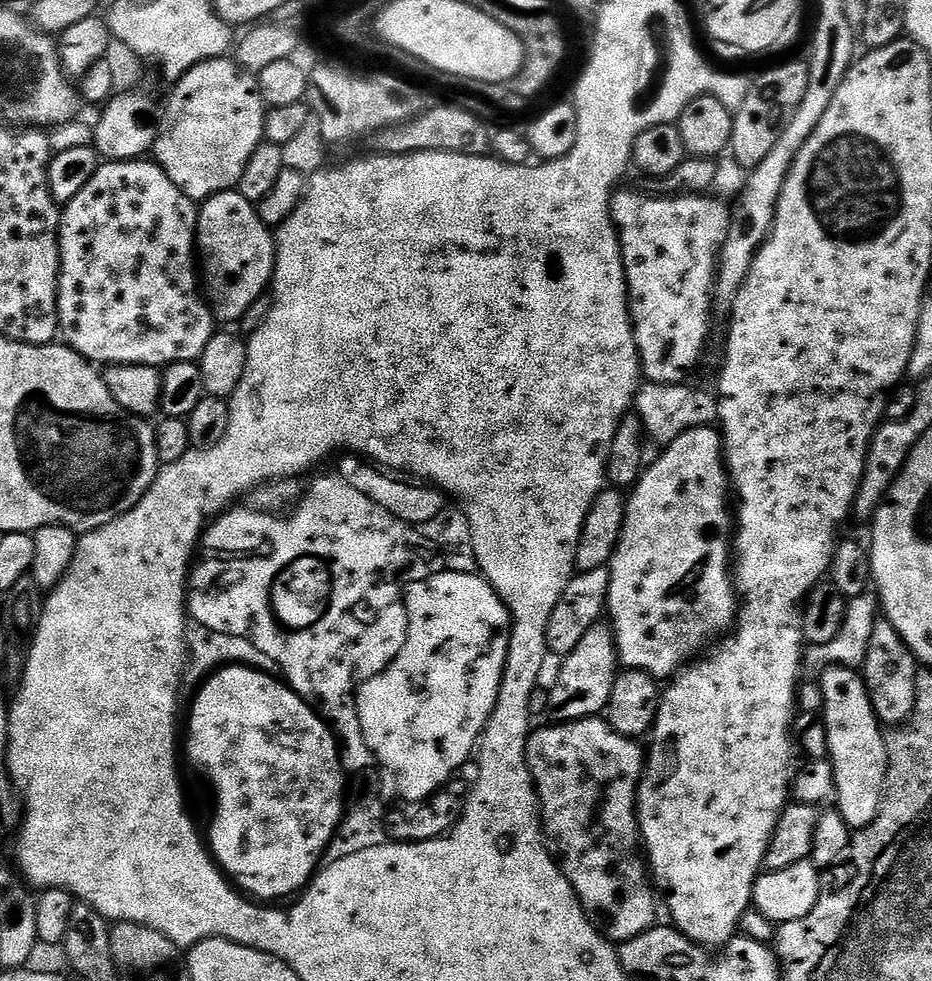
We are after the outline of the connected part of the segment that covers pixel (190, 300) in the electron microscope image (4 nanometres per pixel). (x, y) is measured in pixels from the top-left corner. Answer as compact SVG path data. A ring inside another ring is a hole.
M151 159L114 160L101 163L96 169L94 178L90 178L90 182L86 182L86 186L82 186L82 190L78 190L78 194L74 194L72 201L63 205L60 214L58 318L60 319L59 335L62 337L63 343L96 366L145 364L151 368L163 369L169 364L199 361L200 355L206 349L206 344L213 336L214 317L198 287L197 215L197 201L190 199L182 190L178 190L178 186L174 186L174 182L170 182L170 178L160 169L159 164Z

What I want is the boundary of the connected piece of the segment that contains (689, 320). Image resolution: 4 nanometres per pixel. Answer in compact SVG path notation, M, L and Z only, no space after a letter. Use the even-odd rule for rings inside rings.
M640 192L612 193L612 220L616 224L616 233L620 236L620 256L624 259L624 273L628 283L628 314L632 317L632 333L636 339L636 353L640 356L640 370L645 381L654 384L682 384L696 368L696 362L704 350L708 336L708 318L714 306L714 285L718 267L718 253L726 242L730 218L729 205L715 200L712 194L663 194L664 196L643 196Z

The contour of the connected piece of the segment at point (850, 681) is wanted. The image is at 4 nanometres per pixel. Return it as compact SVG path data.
M825 667L819 676L818 683L823 700L822 719L828 743L827 759L832 765L836 783L834 808L850 829L859 830L870 826L880 813L884 778L888 775L886 736L870 702L863 675L855 667Z

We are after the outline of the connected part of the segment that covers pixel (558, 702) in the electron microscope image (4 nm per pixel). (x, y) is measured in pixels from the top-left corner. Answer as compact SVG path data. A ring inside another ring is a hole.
M601 622L586 630L582 642L570 650L570 654L559 661L556 681L547 689L548 707L546 716L556 724L566 724L588 717L599 717L610 702L610 690L618 675L618 657L616 639L611 627ZM550 718L550 719L549 719Z

